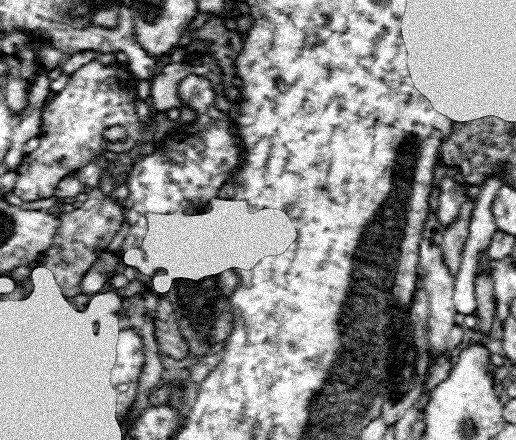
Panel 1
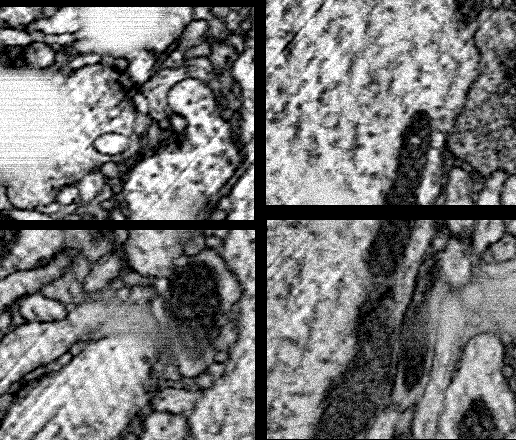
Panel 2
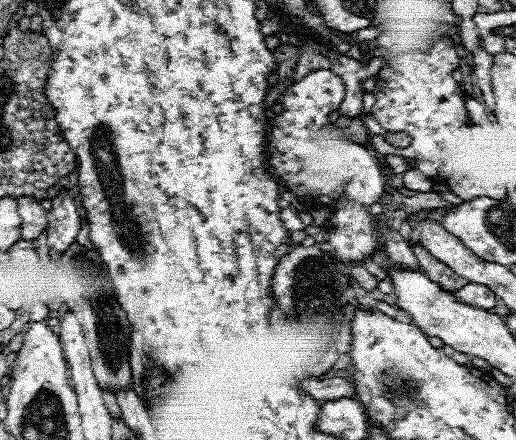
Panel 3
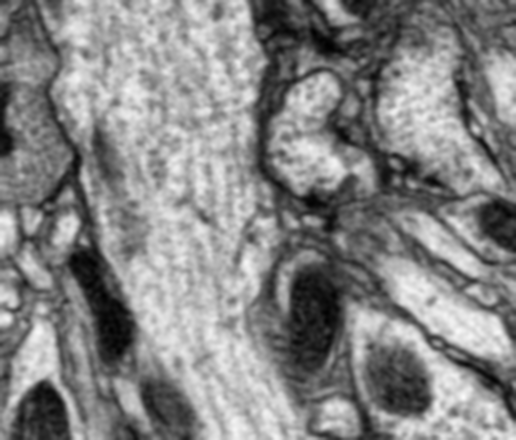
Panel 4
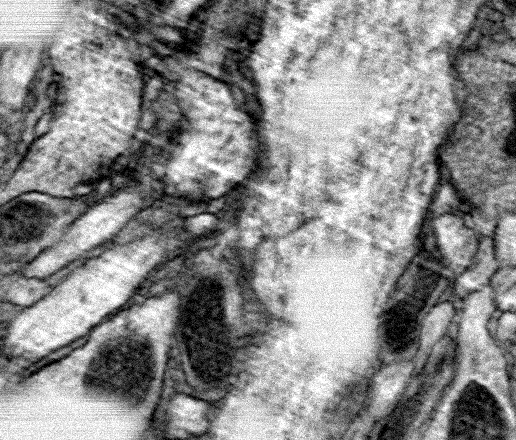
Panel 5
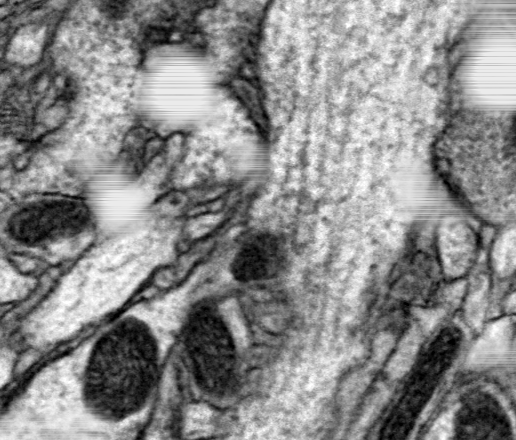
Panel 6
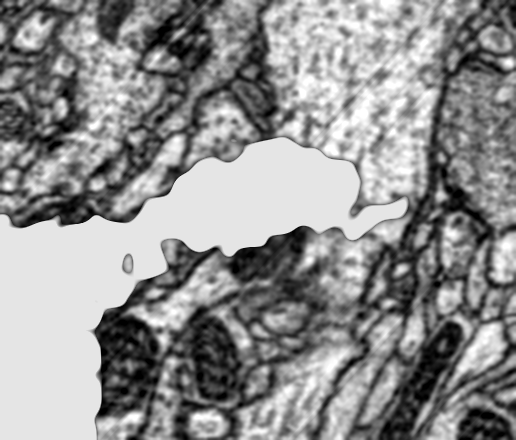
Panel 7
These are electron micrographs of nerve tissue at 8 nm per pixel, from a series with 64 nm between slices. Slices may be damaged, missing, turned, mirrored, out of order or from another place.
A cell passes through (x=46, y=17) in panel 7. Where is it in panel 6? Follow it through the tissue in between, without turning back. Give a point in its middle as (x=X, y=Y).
(x=27, y=45)

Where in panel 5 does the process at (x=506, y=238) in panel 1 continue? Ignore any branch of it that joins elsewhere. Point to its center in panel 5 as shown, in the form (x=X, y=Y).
(x=485, y=264)

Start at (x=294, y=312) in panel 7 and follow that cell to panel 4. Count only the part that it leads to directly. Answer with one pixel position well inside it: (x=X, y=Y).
(x=272, y=325)

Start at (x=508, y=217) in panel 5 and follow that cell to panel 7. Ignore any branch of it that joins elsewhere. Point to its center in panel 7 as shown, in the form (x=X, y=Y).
(x=509, y=254)

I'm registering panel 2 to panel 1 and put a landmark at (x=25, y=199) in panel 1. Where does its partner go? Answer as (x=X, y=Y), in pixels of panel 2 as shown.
(x=20, y=206)

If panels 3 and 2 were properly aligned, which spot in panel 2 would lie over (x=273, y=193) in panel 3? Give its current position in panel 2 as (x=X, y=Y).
(x=237, y=200)

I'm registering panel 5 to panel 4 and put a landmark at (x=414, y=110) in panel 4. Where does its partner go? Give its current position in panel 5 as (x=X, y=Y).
(x=101, y=110)

